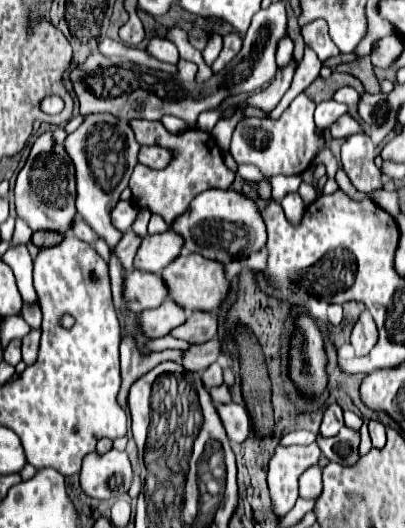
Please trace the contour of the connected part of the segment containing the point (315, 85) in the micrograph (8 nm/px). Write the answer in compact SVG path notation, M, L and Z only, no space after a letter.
M333 71L333 75L331 75L329 79L317 77L317 79L305 89L305 95L307 95L309 99L313 99L315 103L321 103L321 101L325 101L325 99L331 99L331 95L333 95L339 87L343 87L343 85L351 85L351 87L355 87L357 91L363 93L361 81L357 81L355 77L351 77L351 75L347 75L347 73L337 73L337 71Z

